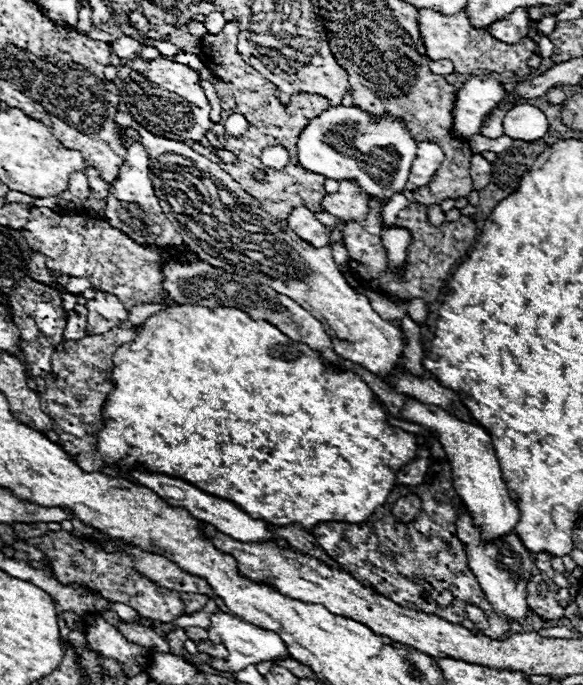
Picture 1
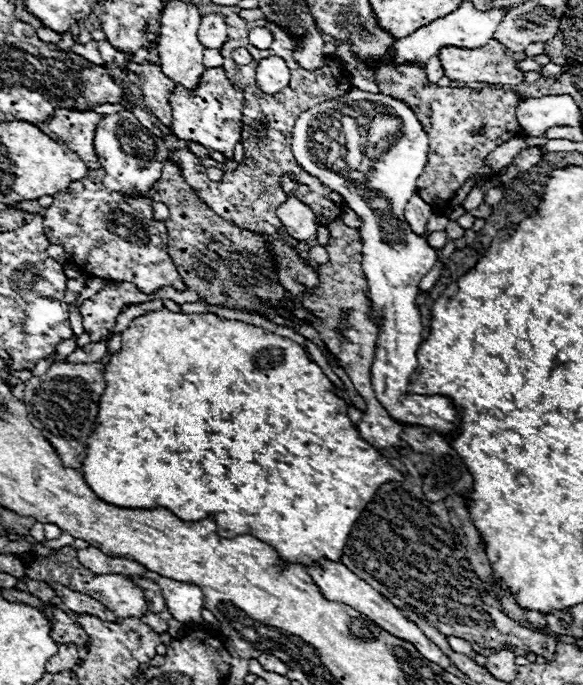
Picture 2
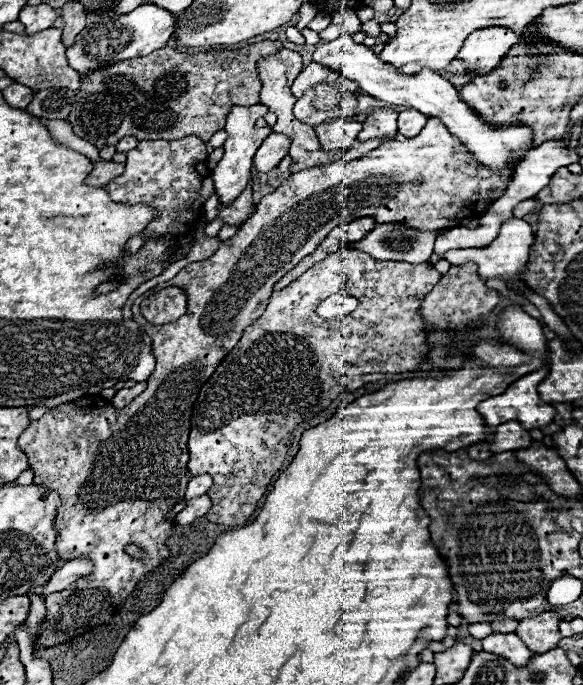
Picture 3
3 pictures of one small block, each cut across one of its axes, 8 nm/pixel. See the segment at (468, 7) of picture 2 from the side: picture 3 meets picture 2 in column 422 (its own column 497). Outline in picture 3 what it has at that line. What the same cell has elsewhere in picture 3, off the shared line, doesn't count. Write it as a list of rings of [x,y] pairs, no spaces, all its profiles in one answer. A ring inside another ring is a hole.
[[[500,26],[476,30],[466,38],[456,60],[464,68],[490,72],[500,64],[500,60],[508,54],[508,50],[518,40],[520,40],[520,36],[516,32],[512,32],[508,28],[500,28]]]

